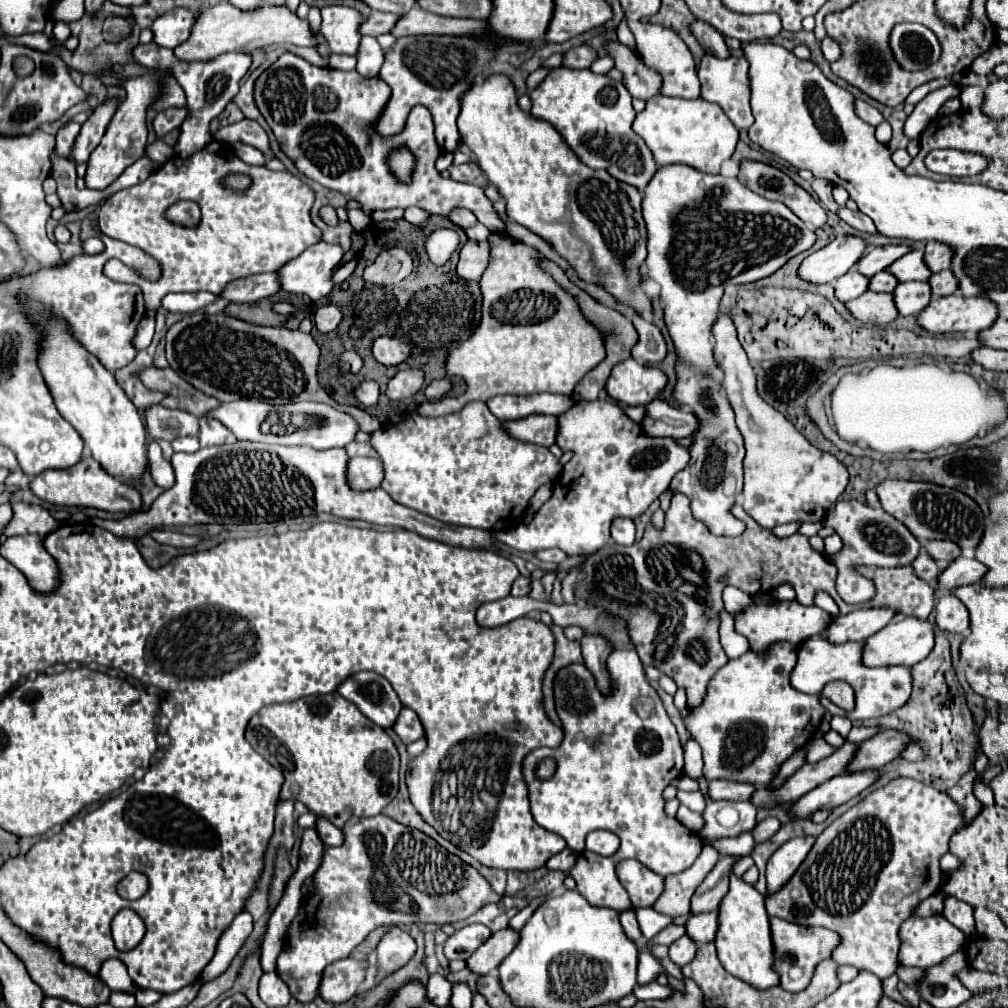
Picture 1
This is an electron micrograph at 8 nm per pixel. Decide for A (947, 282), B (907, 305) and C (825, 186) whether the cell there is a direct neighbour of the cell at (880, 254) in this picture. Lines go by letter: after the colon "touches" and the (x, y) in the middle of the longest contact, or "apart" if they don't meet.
A: apart
B: apart
C: apart

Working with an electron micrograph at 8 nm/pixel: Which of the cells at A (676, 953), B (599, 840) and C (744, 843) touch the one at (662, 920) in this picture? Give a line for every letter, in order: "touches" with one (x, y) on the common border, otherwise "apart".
A: apart
B: apart
C: apart

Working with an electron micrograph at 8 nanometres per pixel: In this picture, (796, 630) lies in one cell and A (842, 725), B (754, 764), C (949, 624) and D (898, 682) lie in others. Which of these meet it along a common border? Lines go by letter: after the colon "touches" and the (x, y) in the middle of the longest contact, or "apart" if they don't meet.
A: apart
B: touches (771, 645)
C: apart
D: touches (808, 638)

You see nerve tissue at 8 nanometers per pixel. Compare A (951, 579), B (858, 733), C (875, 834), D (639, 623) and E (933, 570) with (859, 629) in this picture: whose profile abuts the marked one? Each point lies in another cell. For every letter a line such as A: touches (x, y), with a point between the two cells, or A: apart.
A: apart
B: apart
C: apart
D: touches (851, 611)
E: apart

